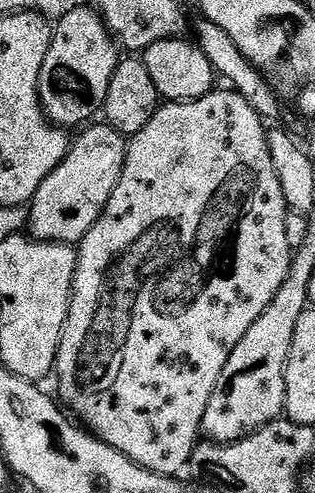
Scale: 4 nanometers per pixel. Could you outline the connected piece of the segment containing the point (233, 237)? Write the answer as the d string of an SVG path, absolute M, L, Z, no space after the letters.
M218 88L197 101L162 104L147 127L132 134L119 183L100 219L79 242L73 294L57 352L55 378L64 408L103 443L115 447L115 451L127 455L144 469L165 477L180 474L180 469L182 471L188 466L203 433L201 424L203 415L207 415L207 403L211 403L211 391L215 391L215 383L219 383L219 375L223 375L223 367L227 367L231 351L235 351L235 347L239 347L239 339L251 331L251 323L271 307L271 299L279 295L279 287L283 287L293 262L294 250L287 243L287 219L291 210L283 199L283 187L279 187L275 163L271 163L266 122L248 105L247 99L240 97L232 88L224 88Z

